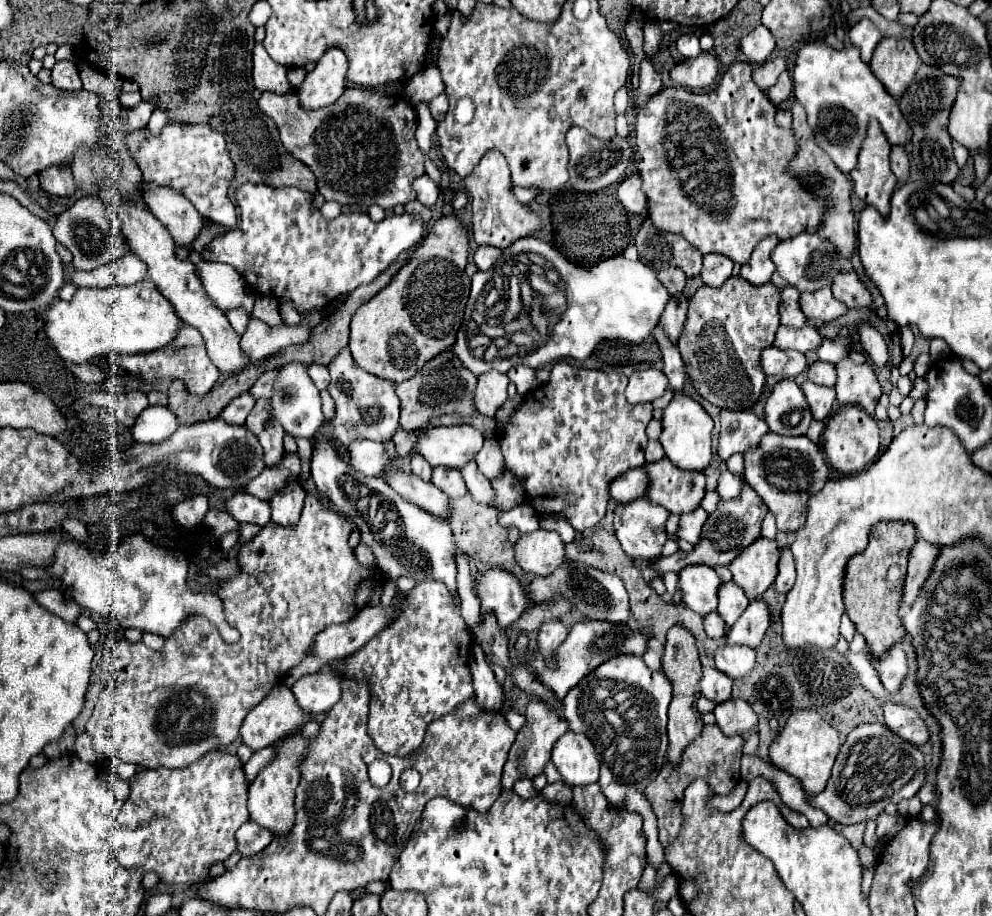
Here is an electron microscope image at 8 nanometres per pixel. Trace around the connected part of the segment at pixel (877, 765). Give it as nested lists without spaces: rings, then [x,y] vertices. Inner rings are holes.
[[[882,723],[858,725],[840,745],[826,789],[808,797],[808,803],[822,809],[836,823],[862,823],[876,819],[888,803],[914,797],[924,779],[924,755],[914,745],[890,733],[890,729]]]

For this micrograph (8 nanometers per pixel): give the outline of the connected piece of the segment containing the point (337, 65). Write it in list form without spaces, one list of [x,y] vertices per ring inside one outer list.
[[[328,49],[296,91],[302,109],[316,111],[336,103],[346,89],[346,69],[346,55],[340,49]]]

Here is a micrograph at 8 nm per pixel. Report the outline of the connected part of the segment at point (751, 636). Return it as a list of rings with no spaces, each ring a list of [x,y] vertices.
[[[756,599],[748,605],[744,615],[728,631],[728,641],[734,645],[758,647],[772,623],[772,609],[764,599]]]

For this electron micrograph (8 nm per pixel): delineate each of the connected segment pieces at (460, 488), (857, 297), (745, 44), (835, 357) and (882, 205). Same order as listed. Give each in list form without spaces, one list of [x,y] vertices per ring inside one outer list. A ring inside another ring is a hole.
[[[446,467],[434,469],[432,483],[438,489],[442,489],[450,499],[458,499],[458,497],[464,497],[468,493],[468,489],[462,481],[462,473],[458,469],[446,469]]]
[[[844,271],[834,277],[832,283],[832,293],[838,301],[848,305],[850,309],[854,307],[868,307],[872,303],[872,297],[864,283],[858,279],[856,271]]]
[[[758,25],[758,29],[752,29],[746,37],[740,39],[738,45],[740,45],[740,51],[748,57],[752,65],[766,63],[776,49],[774,37],[764,25]]]
[[[846,331],[846,333],[842,333],[842,337],[838,337],[838,341],[824,339],[818,345],[816,353],[818,353],[820,361],[828,361],[828,363],[836,365],[848,353],[848,349],[850,349],[850,337],[848,337],[848,331]]]
[[[874,119],[868,123],[868,133],[866,133],[866,139],[862,141],[862,147],[858,153],[858,165],[854,167],[850,177],[852,177],[856,195],[866,205],[876,207],[882,215],[890,213],[890,197],[892,197],[892,191],[896,187],[896,177],[890,171],[890,143],[888,143],[886,135],[882,133],[878,121],[874,121]]]

